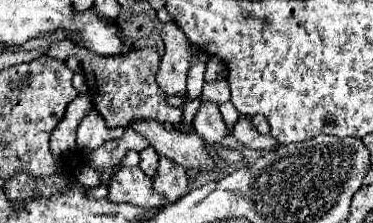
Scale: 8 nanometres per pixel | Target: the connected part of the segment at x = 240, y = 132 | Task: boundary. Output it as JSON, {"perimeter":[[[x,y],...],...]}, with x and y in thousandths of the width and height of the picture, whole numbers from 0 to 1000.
{"perimeter":[[[649,516],[633,561],[622,570],[622,605],[665,668],[729,668],[735,650],[745,650],[745,632],[729,632],[724,605],[708,614],[686,587],[686,570],[676,561],[676,525]]]}

